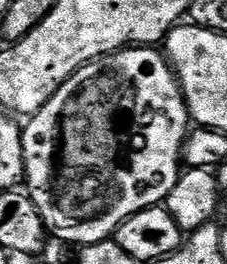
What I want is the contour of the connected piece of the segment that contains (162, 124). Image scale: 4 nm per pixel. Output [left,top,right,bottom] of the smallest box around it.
[22,45,192,248]

